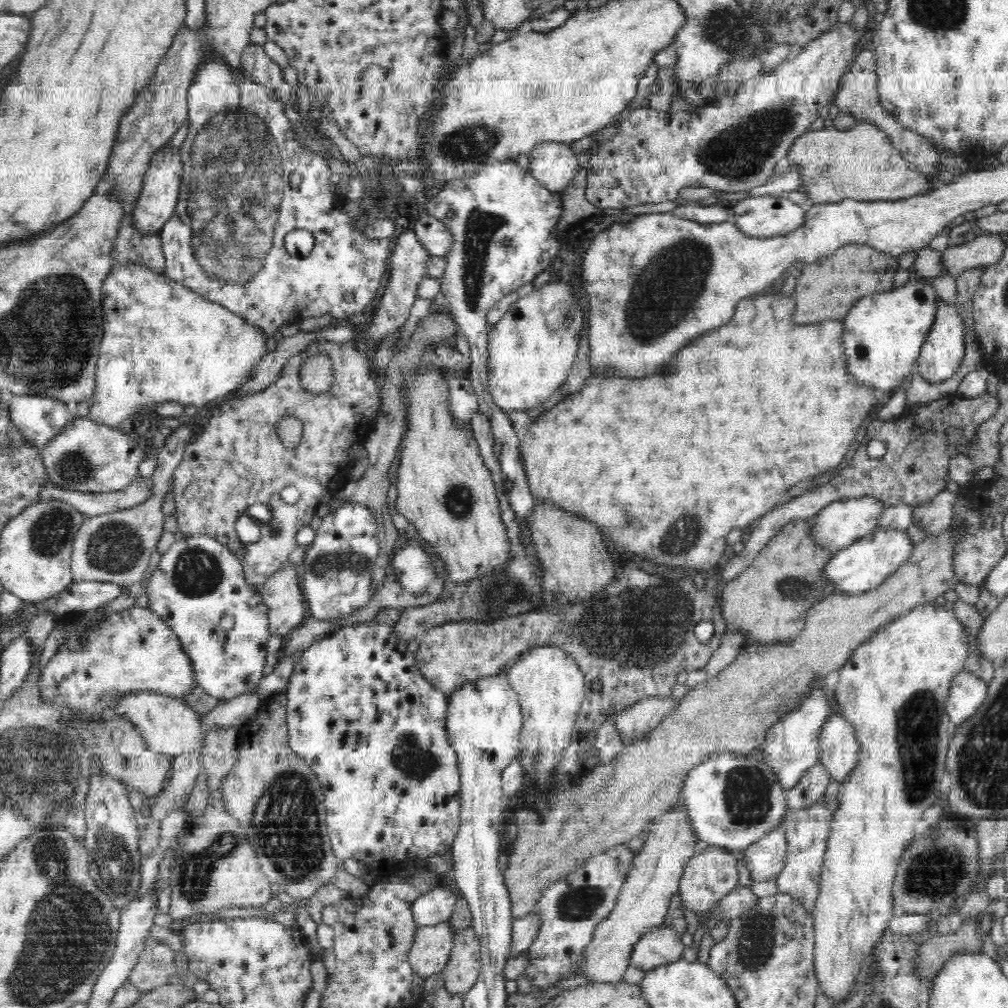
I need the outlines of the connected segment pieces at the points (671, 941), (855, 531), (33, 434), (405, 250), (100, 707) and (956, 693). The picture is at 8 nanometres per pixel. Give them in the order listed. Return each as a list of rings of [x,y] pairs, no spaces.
[[[661,925],[644,934],[630,954],[630,966],[642,971],[676,962],[683,958],[681,934],[672,925]]]
[[[868,497],[830,503],[810,520],[811,540],[814,540],[814,545],[820,545],[824,549],[832,549],[833,551],[844,549],[854,541],[878,529],[878,520],[886,507],[886,505],[882,505],[882,502],[876,502],[874,498]]]
[[[46,394],[6,395],[5,402],[8,403],[7,409],[14,427],[22,432],[22,436],[30,440],[40,452],[44,451],[48,442],[61,434],[63,429],[77,417],[71,404],[54,399],[52,396],[48,398]]]
[[[406,229],[396,238],[396,246],[392,251],[392,256],[388,258],[388,266],[390,271],[390,280],[386,286],[386,292],[382,296],[382,302],[376,310],[376,314],[372,316],[370,326],[364,330],[366,338],[370,338],[370,342],[380,342],[382,338],[388,334],[395,333],[402,328],[405,320],[409,316],[410,309],[414,306],[414,300],[417,296],[418,284],[420,280],[426,276],[426,266],[430,260],[431,254],[422,246],[418,235],[414,229]]]
[[[134,604],[121,612],[109,614],[97,628],[90,629],[85,645],[70,645],[69,649],[59,650],[41,672],[40,689],[46,703],[62,709],[85,710],[100,718],[102,714],[115,716],[116,700],[126,696],[130,690],[164,694],[169,697],[184,696],[195,684],[190,657],[184,654],[178,637],[173,630],[148,607]]]
[[[970,670],[959,671],[951,682],[945,711],[949,715],[951,729],[962,726],[966,718],[972,718],[986,701],[988,683]]]

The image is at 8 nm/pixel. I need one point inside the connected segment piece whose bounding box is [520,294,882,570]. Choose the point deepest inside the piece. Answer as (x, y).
(736, 423)

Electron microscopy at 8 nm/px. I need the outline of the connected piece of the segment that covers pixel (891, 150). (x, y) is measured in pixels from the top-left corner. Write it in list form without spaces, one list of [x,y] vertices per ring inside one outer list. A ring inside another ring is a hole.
[[[857,122],[846,130],[825,127],[802,135],[790,147],[787,158],[799,174],[799,190],[805,192],[810,204],[826,204],[852,199],[855,201],[900,201],[930,190],[930,180],[922,173],[914,172],[910,163],[899,153],[892,141],[878,127]]]

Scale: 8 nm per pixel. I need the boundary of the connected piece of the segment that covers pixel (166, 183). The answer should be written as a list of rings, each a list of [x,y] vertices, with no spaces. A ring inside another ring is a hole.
[[[166,145],[166,148],[160,148],[160,152],[154,153],[142,181],[137,205],[134,206],[132,212],[134,216],[133,226],[136,226],[141,234],[160,233],[164,224],[173,218],[181,189],[181,170],[181,150],[180,152],[170,152],[170,148]]]

